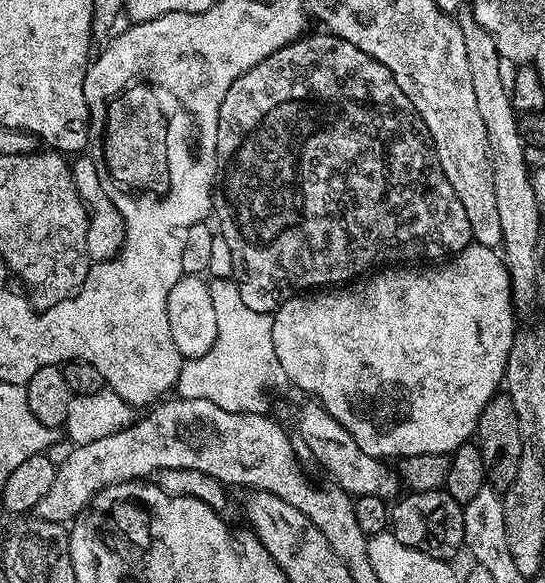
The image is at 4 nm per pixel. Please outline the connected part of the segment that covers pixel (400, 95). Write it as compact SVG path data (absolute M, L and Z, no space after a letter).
M307 35L296 39L288 46L268 54L268 58L252 66L252 70L240 74L240 78L236 78L236 82L232 82L232 86L228 88L228 94L224 94L224 102L220 102L218 111L218 175L212 205L213 215L218 215L216 228L225 242L228 242L232 252L232 279L238 284L245 305L251 310L269 314L277 312L281 304L303 290L342 286L379 266L394 266L399 262L438 262L463 252L474 238L468 214L464 214L460 198L456 198L448 178L444 178L444 170L437 156L434 155L430 132L412 102L408 102L404 90L396 86L396 78L392 78L390 71L376 62L376 58L364 54L360 46L352 46L352 42L344 42L344 38L339 36L321 35Z

